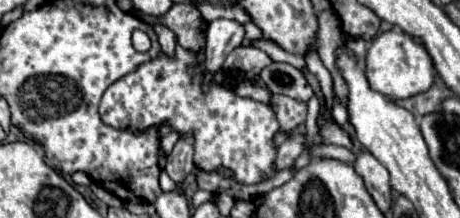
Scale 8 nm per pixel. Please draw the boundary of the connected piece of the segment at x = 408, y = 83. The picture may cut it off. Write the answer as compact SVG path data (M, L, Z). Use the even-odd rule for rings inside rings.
M391 29L373 39L371 49L367 51L365 59L365 75L369 85L393 99L407 99L417 93L427 91L433 85L433 59L423 47L423 43L415 41L409 33L401 29Z

